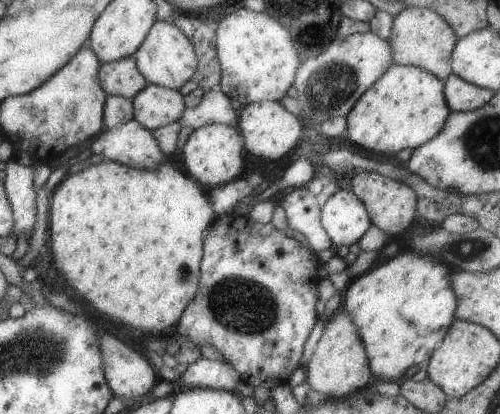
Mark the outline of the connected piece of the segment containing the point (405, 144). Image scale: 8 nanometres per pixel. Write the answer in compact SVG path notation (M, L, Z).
M394 62L346 116L345 136L369 152L393 156L405 148L415 150L437 136L450 112L442 80L418 66Z

